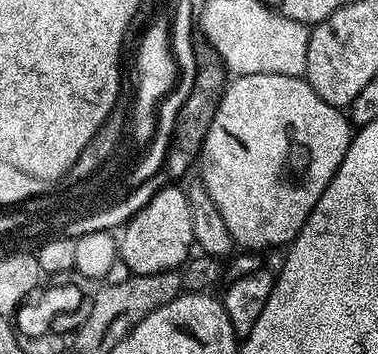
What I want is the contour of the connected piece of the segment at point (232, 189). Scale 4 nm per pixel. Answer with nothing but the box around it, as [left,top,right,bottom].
[198,74,354,250]

